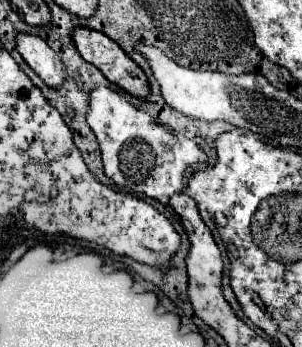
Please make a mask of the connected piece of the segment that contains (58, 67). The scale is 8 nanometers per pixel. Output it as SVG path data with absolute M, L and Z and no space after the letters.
M18 33L16 35L16 49L22 55L22 59L30 65L30 69L44 79L50 87L60 87L66 79L66 69L60 57L42 41L38 35Z

